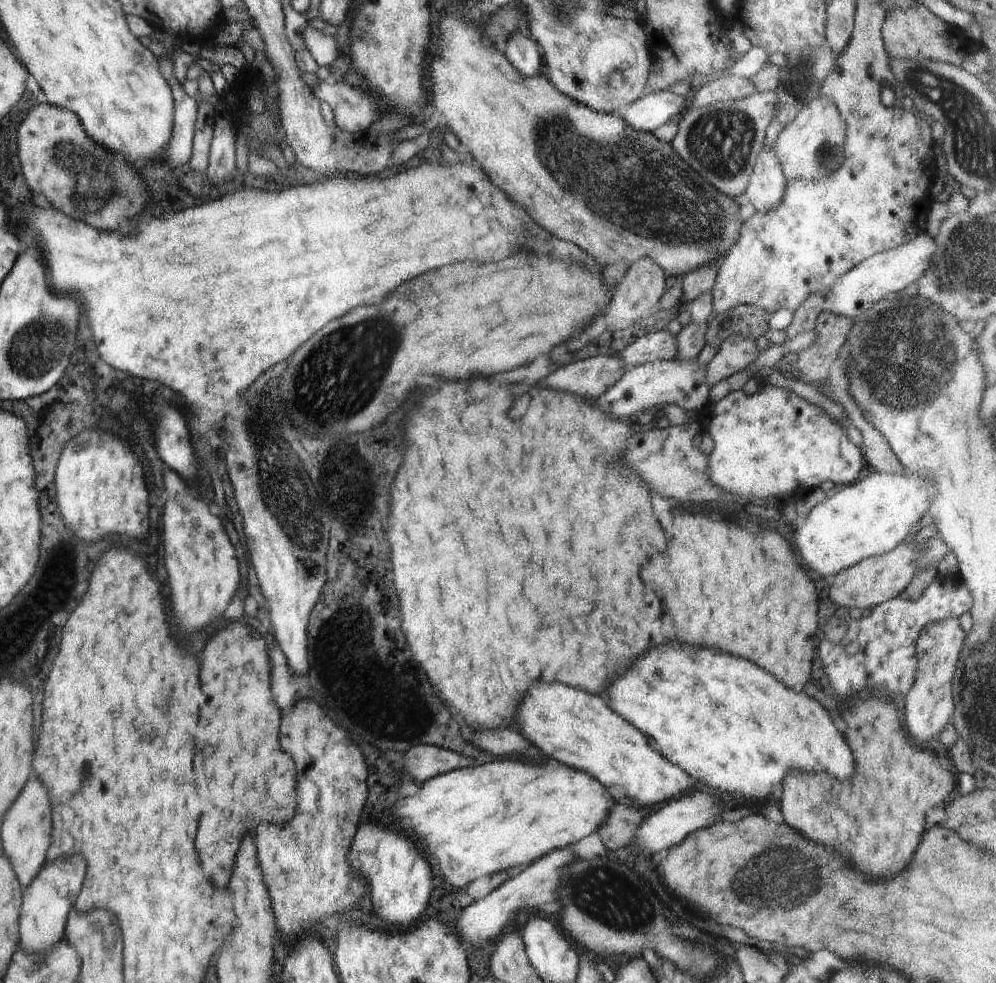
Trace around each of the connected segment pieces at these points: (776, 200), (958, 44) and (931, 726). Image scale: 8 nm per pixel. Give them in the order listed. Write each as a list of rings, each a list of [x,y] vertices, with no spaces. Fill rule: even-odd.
[[[763,146],[757,156],[748,186],[742,195],[746,203],[752,203],[757,212],[778,208],[782,202],[788,181],[784,176],[774,146]]]
[[[920,4],[910,10],[892,10],[887,13],[882,22],[881,35],[890,61],[913,60],[918,64],[930,58],[932,62],[962,66],[962,60],[972,46],[963,29],[949,25]]]
[[[948,618],[942,622],[934,622],[924,626],[916,640],[916,658],[918,658],[918,674],[916,682],[908,694],[906,704],[906,726],[918,744],[926,744],[934,736],[938,736],[954,714],[954,698],[952,698],[952,678],[956,672],[956,662],[960,658],[966,633],[962,630],[958,618]]]

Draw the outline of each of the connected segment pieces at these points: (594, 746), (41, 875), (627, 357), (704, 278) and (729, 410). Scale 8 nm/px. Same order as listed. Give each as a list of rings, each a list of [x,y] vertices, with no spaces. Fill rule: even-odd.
[[[558,682],[536,684],[526,696],[526,702],[522,702],[522,710],[518,710],[518,724],[544,756],[554,758],[572,770],[588,772],[606,788],[624,788],[627,801],[646,810],[670,798],[678,798],[692,786],[688,774],[654,752],[648,746],[646,736],[614,710],[608,710],[600,696]]]
[[[64,856],[47,862],[36,874],[36,878],[25,887],[26,906],[21,906],[22,950],[26,952],[48,952],[65,938],[66,922],[74,900],[78,898],[86,876],[86,862],[82,856]]]
[[[662,329],[637,338],[618,355],[629,368],[656,360],[676,359],[676,354],[678,354],[676,336],[667,329]]]
[[[720,256],[720,260],[708,264],[708,266],[696,268],[696,270],[692,270],[692,272],[688,272],[686,276],[682,277],[683,304],[685,306],[689,306],[698,296],[702,296],[702,294],[706,294],[708,290],[713,289],[716,276],[718,276],[718,270],[720,270],[720,266],[722,266],[722,261],[723,257]]]
[[[770,383],[762,391],[745,394],[740,389],[715,402],[705,431],[714,440],[714,450],[708,456],[706,470],[712,484],[746,502],[754,498],[778,496],[782,496],[782,500],[802,498],[802,494],[814,490],[822,482],[834,482],[835,485],[845,487],[858,480],[866,463],[861,449],[848,438],[847,430],[836,426],[824,409],[807,402],[793,391]]]

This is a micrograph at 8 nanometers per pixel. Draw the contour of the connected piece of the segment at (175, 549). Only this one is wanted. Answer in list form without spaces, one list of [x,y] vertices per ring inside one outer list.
[[[170,468],[164,470],[164,486],[172,490],[164,510],[164,560],[168,584],[172,586],[172,610],[180,632],[198,632],[213,616],[222,616],[238,590],[238,559],[224,523],[212,515],[204,498],[198,496],[185,480]]]

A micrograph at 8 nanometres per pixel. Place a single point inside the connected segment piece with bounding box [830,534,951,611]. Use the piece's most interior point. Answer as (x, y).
(876, 579)

